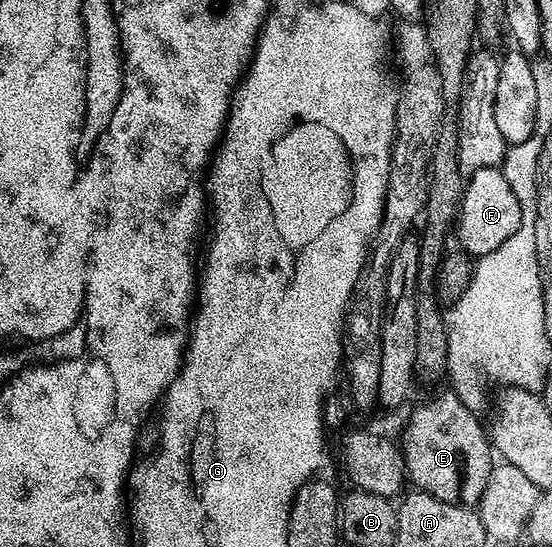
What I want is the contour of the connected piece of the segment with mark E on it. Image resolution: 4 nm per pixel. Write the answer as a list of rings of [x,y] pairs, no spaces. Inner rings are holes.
[[[437,390],[437,395],[426,400],[408,419],[402,442],[404,470],[415,490],[438,497],[438,501],[475,508],[486,489],[486,481],[490,481],[494,448],[485,424],[483,427],[476,420],[477,412],[470,410],[455,391],[442,390]]]

